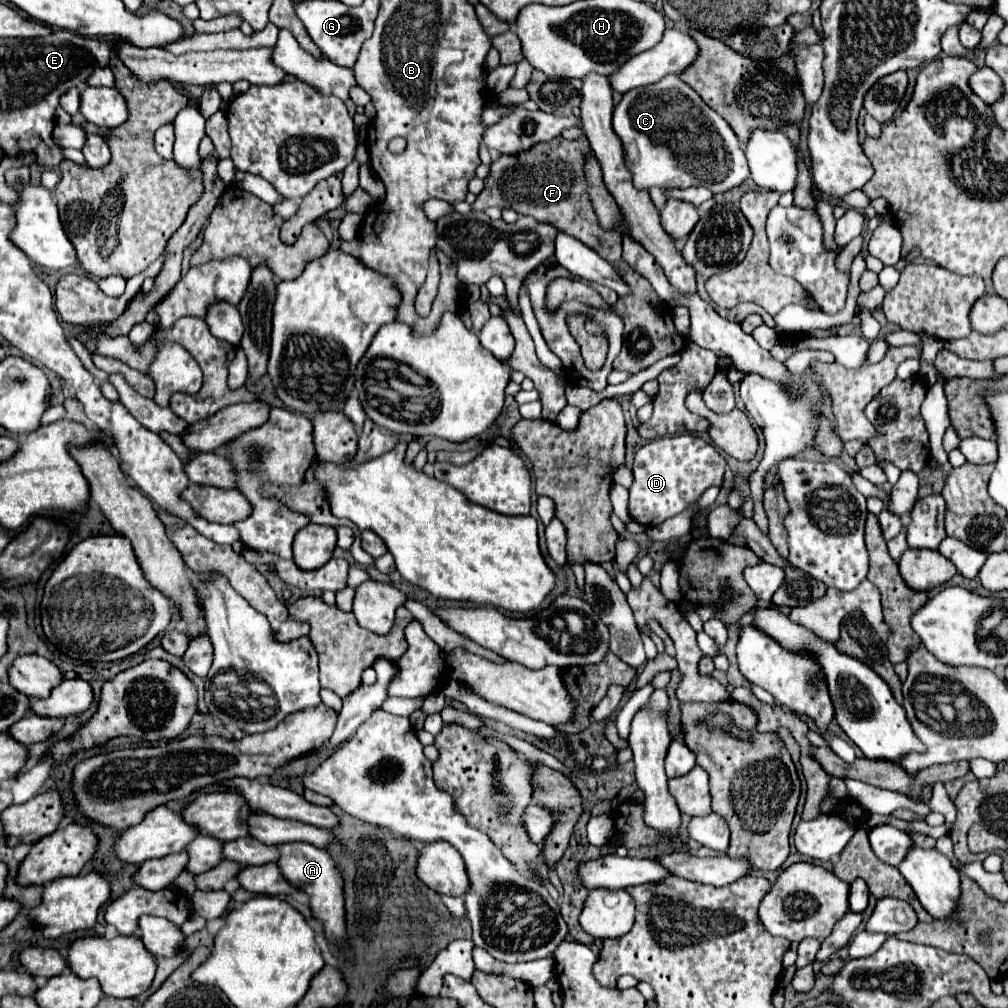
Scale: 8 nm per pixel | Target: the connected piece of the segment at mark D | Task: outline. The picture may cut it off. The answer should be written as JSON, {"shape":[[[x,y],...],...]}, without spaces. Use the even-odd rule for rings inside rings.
{"shape":[[[679,434],[647,442],[637,450],[633,462],[633,484],[629,488],[629,516],[651,528],[683,512],[709,486],[721,486],[725,474],[723,456],[697,434]]]}

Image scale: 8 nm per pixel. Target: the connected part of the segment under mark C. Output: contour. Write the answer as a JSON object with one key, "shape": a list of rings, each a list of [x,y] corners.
{"shape":[[[677,74],[623,94],[615,106],[613,130],[623,142],[623,158],[637,190],[649,190],[651,186],[665,190],[705,186],[719,194],[749,178],[747,158],[731,126]]]}

